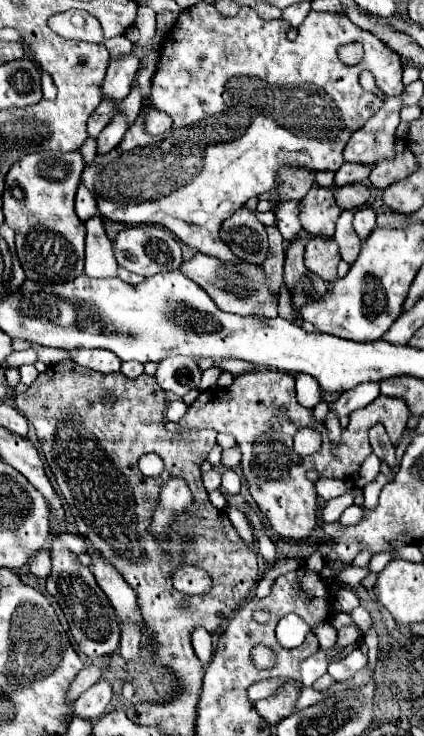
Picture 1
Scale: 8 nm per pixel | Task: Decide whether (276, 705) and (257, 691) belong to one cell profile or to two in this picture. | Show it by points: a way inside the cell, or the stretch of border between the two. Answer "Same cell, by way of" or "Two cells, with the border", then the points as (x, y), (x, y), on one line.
Two cells, with the border (254, 703), (259, 700), (264, 700), (265, 698), (269, 698), (273, 695), (276, 695), (278, 688), (283, 686), (285, 680)

